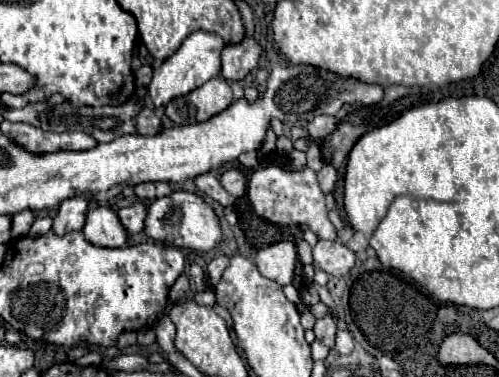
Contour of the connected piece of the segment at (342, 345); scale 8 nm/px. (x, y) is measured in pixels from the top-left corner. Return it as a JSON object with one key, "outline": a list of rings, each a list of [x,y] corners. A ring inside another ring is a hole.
{"outline":[[[337,331],[337,343],[333,347],[337,353],[351,353],[353,351],[353,335],[349,331]]]}

